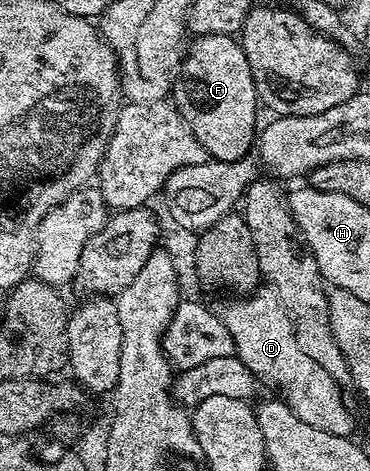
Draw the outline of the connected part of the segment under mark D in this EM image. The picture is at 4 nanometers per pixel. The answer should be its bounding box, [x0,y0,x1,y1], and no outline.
[223,289,353,437]

